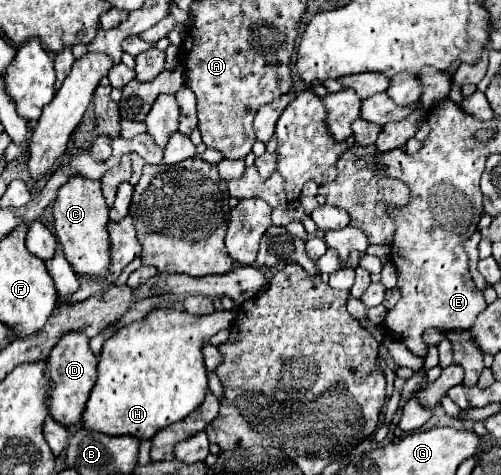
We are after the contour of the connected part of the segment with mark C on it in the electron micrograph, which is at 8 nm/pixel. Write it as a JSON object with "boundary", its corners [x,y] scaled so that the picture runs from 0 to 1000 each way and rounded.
{"boundary":[[[160,368],[140,373],[132,389],[120,394],[108,423],[108,486],[136,554],[156,579],[180,587],[208,587],[220,575],[220,499],[216,499],[216,432],[204,415],[200,381],[180,381]]]}

